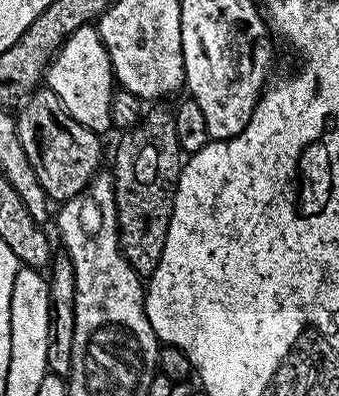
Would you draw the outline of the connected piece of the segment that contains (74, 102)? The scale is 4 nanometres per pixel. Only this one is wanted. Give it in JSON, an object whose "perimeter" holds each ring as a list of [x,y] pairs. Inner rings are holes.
{"perimeter":[[[84,24],[68,36],[56,56],[49,61],[43,80],[59,98],[67,114],[75,118],[75,122],[98,134],[105,134],[105,131],[113,128],[109,115],[115,91],[115,77],[101,35],[93,24]]]}

